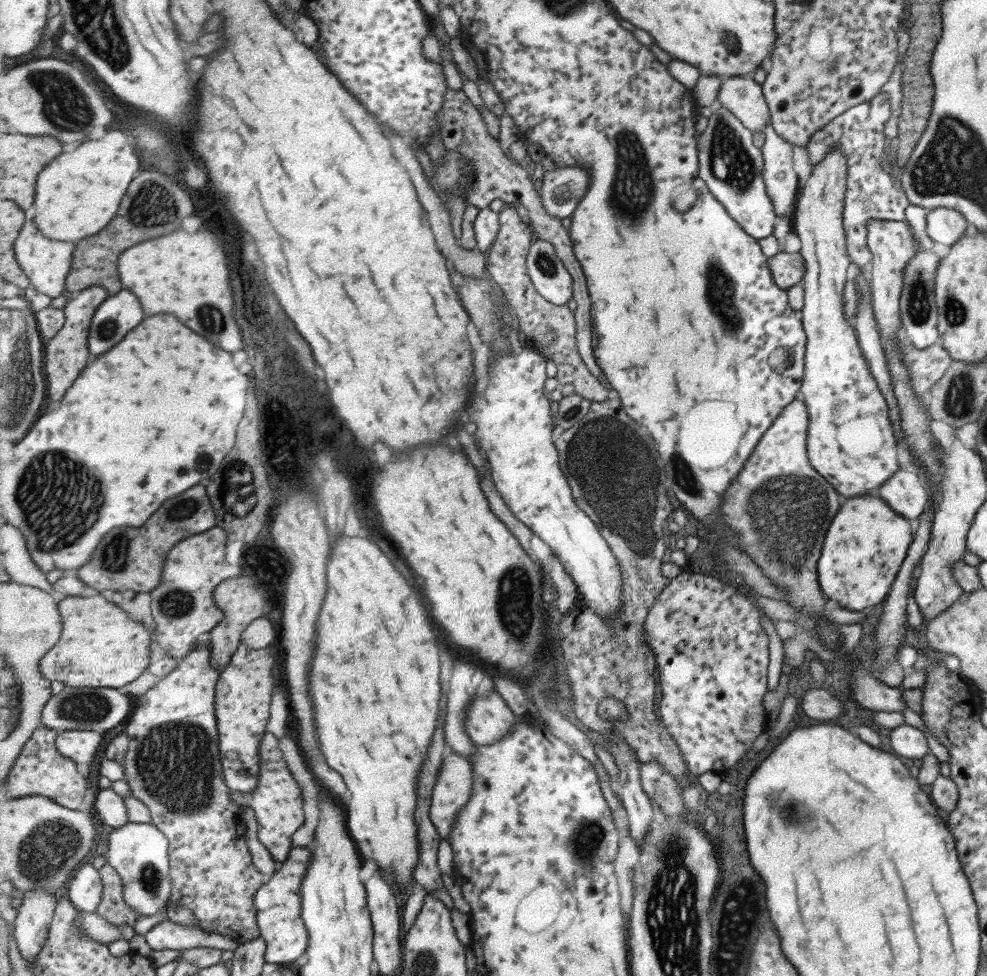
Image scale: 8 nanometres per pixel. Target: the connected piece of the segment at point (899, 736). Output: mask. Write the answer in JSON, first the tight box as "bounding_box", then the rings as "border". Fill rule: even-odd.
{"bounding_box":[888,723,929,759],"border":[[[903,723],[891,729],[888,739],[897,757],[920,759],[929,755],[925,737],[916,727]]]}

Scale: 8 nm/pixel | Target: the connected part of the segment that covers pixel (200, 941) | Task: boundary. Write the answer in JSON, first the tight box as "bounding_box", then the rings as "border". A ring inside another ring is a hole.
{"bounding_box":[146,919,240,952],"border":[[[168,919],[155,925],[146,933],[146,939],[154,951],[176,950],[184,951],[206,945],[215,950],[235,952],[240,945],[231,937],[208,933],[201,928],[189,928]]]}

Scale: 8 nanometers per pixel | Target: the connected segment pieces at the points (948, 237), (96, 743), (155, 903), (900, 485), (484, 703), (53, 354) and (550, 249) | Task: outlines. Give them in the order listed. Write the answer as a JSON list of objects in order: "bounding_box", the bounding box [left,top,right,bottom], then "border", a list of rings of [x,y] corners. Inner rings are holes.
[{"bounding_box":[926,208,966,246],"border":[[[934,208],[926,214],[926,235],[932,242],[951,246],[965,230],[966,220],[950,208]]]},{"bounding_box":[57,730,103,769],"border":[[[94,730],[62,731],[57,740],[59,752],[75,760],[81,769],[87,769],[95,760],[103,742],[103,734]]]},{"bounding_box":[105,821,173,916],"border":[[[129,821],[108,836],[105,860],[121,875],[125,900],[140,915],[155,916],[169,910],[173,890],[169,850],[170,839],[152,823]]]},{"bounding_box":[874,470,928,521],"border":[[[897,470],[883,482],[874,495],[884,501],[900,517],[913,521],[923,514],[928,497],[924,484],[915,472]]]},{"bounding_box":[466,691,518,745],"border":[[[493,691],[488,697],[475,697],[466,712],[466,733],[478,745],[494,745],[502,741],[518,724],[518,717],[499,691]]]},{"bounding_box":[44,286,109,402],"border":[[[90,286],[82,290],[71,299],[63,308],[66,314],[64,327],[46,344],[46,355],[44,360],[46,379],[48,382],[48,394],[51,402],[61,400],[65,392],[71,388],[71,384],[77,380],[81,370],[91,362],[90,354],[90,328],[93,325],[95,313],[99,306],[109,298],[108,290],[102,286]]]},{"bounding_box":[528,239,574,306],"border":[[[535,239],[528,256],[528,271],[535,288],[549,302],[563,306],[574,298],[574,275],[567,271],[552,242]]]}]

